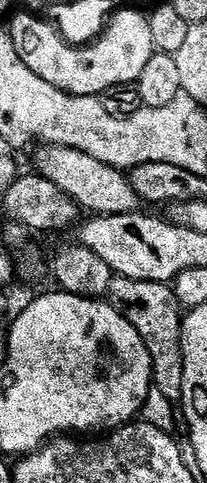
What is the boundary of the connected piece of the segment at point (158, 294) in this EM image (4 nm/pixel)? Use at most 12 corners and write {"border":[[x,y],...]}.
{"border":[[113,275],[107,299],[138,330],[152,383],[182,398],[182,305],[167,284]]}

